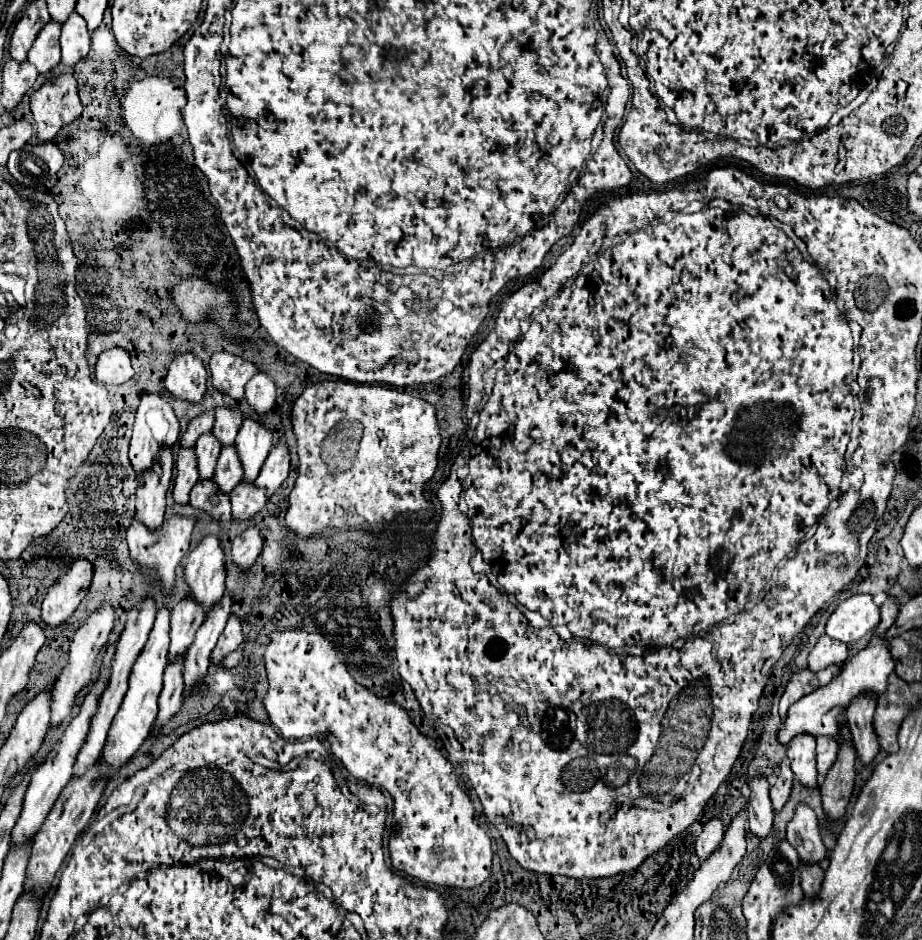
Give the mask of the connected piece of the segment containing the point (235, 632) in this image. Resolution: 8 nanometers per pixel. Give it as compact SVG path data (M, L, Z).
M231 614L231 616L229 616L229 620L227 620L227 626L225 626L223 634L219 636L219 642L217 642L215 650L213 650L213 656L211 656L211 658L213 658L213 662L215 662L215 664L219 664L219 662L221 662L221 658L223 658L225 654L229 654L231 650L235 650L241 642L243 642L241 618L239 618L239 616L235 616L235 614Z

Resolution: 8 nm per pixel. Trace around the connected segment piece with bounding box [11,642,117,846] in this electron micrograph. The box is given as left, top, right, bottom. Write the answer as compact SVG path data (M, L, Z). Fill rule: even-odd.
M113 642L113 644L107 646L107 650L103 654L103 664L101 664L101 670L99 670L99 678L87 690L87 694L85 694L85 698L83 698L83 702L79 706L79 712L69 722L63 738L53 746L53 750L47 754L45 762L33 774L31 784L29 784L29 790L25 794L21 816L19 816L19 820L17 820L15 828L13 828L13 842L11 842L11 846L17 844L17 842L27 842L29 838L33 838L37 834L37 828L41 826L41 822L45 820L45 816L49 814L49 810L53 808L53 802L61 794L63 786L69 782L69 778L73 774L73 764L77 760L77 752L81 750L81 744L85 744L85 732L89 732L89 720L91 720L93 712L97 712L97 704L99 704L99 698L101 698L101 692L107 688L107 680L109 680L109 670L111 670L111 662L113 662L113 656L115 656L115 648L117 648L117 642Z

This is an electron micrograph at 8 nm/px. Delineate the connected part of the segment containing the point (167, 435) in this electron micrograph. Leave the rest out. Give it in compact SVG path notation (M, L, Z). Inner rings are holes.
M159 394L141 396L141 404L135 414L135 426L131 436L129 458L135 472L151 468L153 458L161 444L173 444L179 438L179 422L171 408Z

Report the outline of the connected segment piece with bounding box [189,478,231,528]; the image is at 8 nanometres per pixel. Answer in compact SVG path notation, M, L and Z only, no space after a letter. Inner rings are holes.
M213 478L209 480L199 480L193 490L191 490L191 500L195 508L209 512L213 518L223 522L223 528L229 528L229 518L231 518L231 504L229 496L225 492L217 490L217 484L213 484Z

